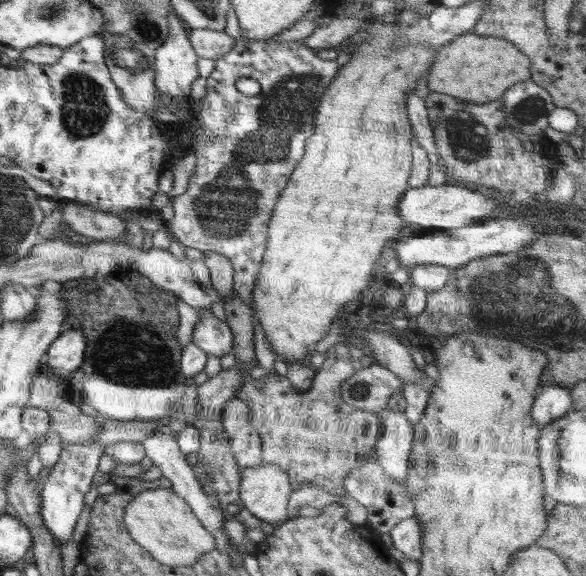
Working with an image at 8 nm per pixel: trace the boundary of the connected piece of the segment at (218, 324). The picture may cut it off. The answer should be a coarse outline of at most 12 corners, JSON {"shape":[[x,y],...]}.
{"shape":[[209,308],[199,310],[192,341],[201,351],[223,357],[233,333]]}

